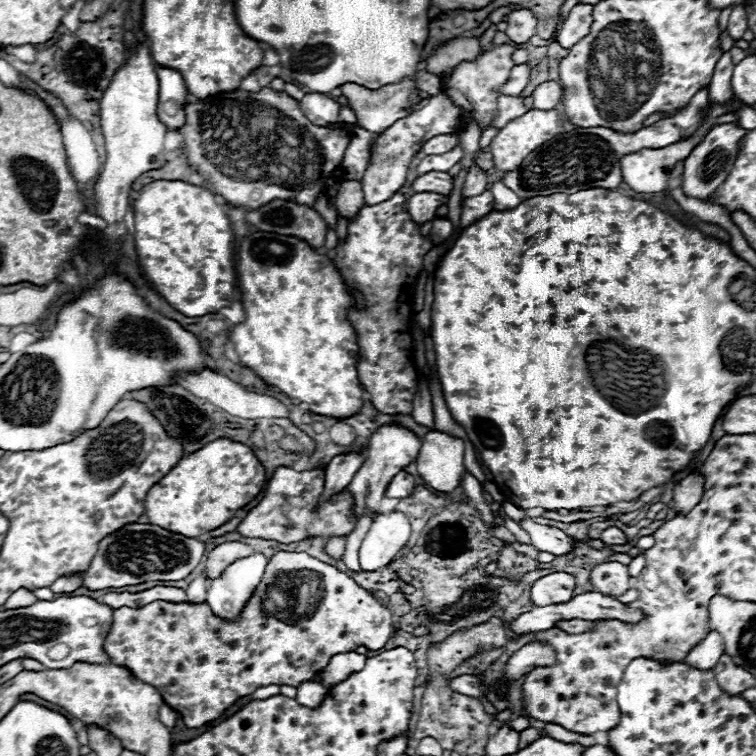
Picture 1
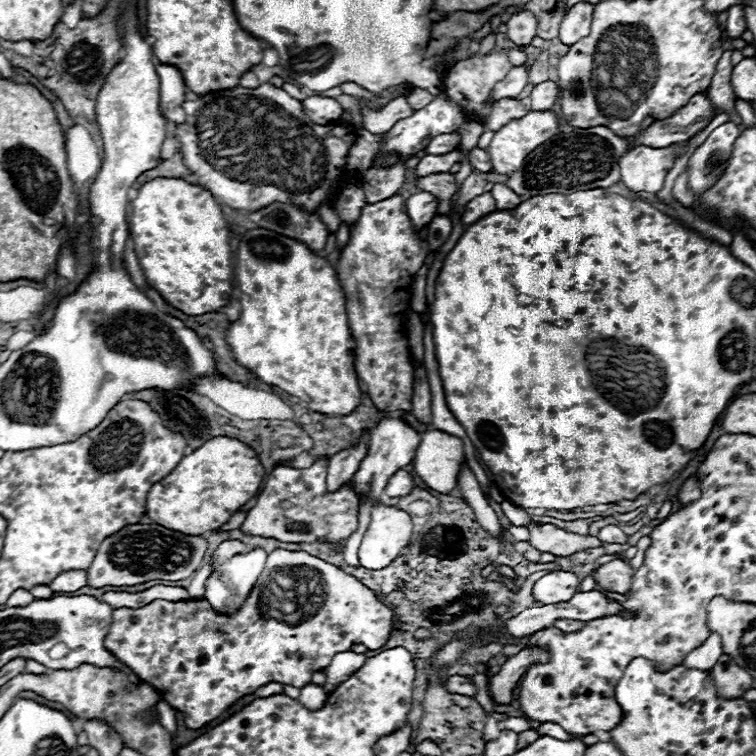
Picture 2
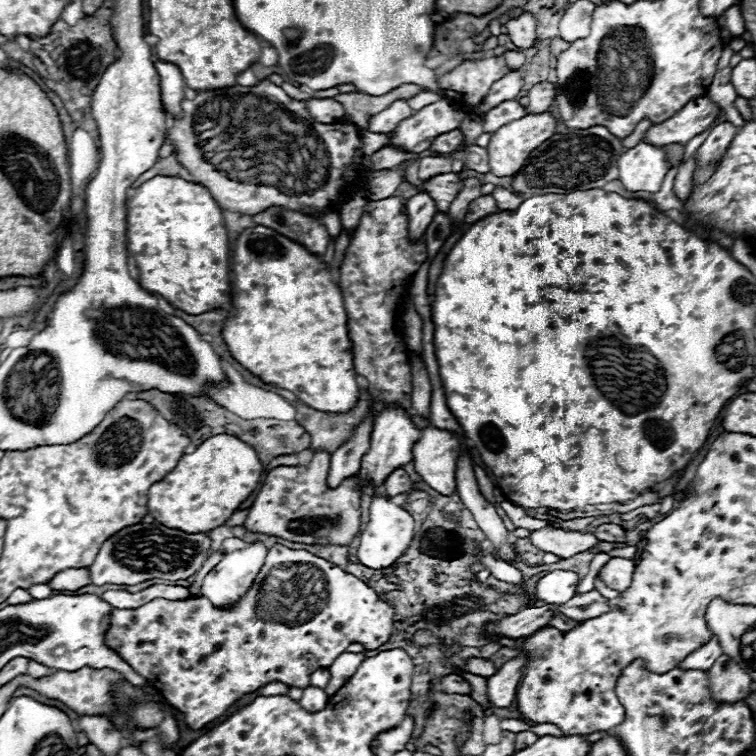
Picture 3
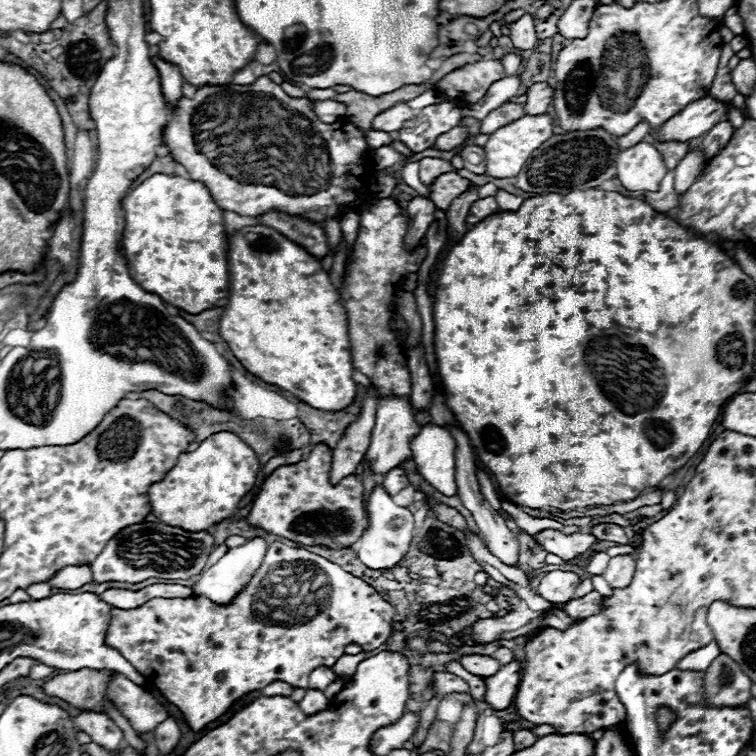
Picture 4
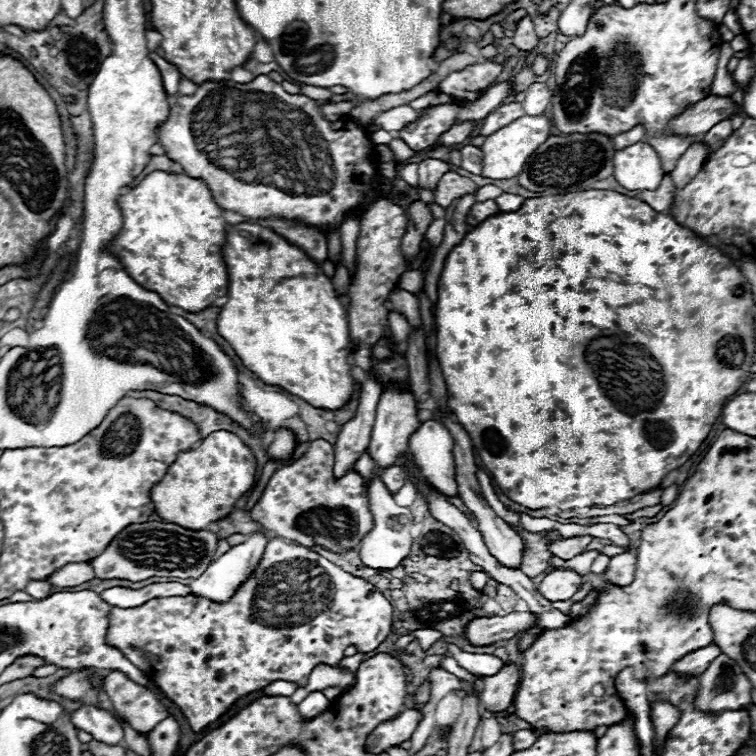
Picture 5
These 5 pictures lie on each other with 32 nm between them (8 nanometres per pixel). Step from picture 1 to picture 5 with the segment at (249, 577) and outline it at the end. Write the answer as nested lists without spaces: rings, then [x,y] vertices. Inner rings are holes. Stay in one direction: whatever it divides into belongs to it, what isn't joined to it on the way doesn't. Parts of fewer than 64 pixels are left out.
[[[260,530],[252,532],[244,544],[230,548],[224,556],[210,564],[202,576],[194,578],[190,582],[192,592],[214,602],[228,600],[236,592],[236,588],[246,582],[246,578],[256,570],[264,554],[264,546],[264,534]]]

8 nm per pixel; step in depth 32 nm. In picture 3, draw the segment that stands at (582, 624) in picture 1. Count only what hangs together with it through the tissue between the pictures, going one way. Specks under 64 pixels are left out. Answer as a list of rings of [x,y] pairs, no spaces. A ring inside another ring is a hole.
[[[558,614],[558,616],[554,616],[554,618],[550,620],[550,624],[548,624],[548,626],[552,626],[552,628],[558,628],[558,630],[564,630],[564,632],[568,632],[568,630],[572,630],[574,626],[578,626],[578,622],[576,622],[576,620],[570,620],[570,618],[562,616],[562,614]]]

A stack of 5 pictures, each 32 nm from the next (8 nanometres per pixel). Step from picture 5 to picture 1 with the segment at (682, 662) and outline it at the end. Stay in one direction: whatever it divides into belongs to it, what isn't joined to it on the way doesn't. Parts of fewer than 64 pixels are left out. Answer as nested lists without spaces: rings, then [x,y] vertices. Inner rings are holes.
[[[710,632],[706,640],[702,640],[696,648],[690,650],[684,664],[700,670],[710,670],[716,666],[718,658],[724,654],[724,642],[718,632]]]

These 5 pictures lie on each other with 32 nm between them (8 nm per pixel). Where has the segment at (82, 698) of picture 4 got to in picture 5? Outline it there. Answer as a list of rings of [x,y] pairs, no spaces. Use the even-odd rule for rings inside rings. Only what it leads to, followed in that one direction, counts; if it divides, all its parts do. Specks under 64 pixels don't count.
[[[78,672],[78,674],[64,676],[60,682],[56,682],[54,690],[58,694],[62,694],[64,698],[72,698],[72,700],[78,700],[82,704],[98,704],[96,692],[90,690],[90,684],[88,684],[86,676],[88,676],[88,672]]]

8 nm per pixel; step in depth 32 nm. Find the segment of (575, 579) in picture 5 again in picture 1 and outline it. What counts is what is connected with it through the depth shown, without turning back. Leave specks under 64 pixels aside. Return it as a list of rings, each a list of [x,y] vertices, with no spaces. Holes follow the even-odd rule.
[[[552,572],[534,582],[530,596],[534,606],[558,604],[558,602],[568,602],[574,594],[574,588],[576,588],[576,578],[572,574]]]

